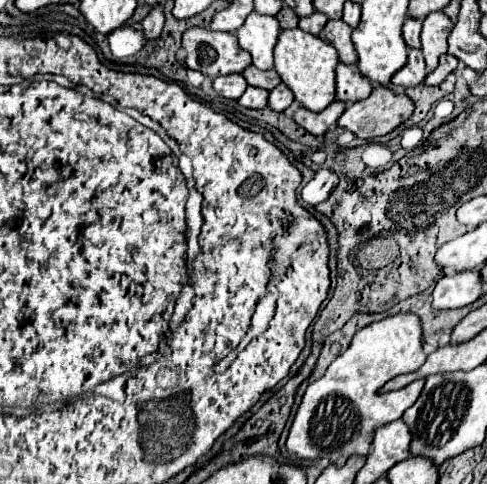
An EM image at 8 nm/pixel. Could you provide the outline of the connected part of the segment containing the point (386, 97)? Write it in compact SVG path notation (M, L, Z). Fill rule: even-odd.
M376 87L368 99L346 105L346 111L338 119L338 127L352 131L360 139L376 139L392 133L412 111L414 103L404 93L394 95L388 87Z

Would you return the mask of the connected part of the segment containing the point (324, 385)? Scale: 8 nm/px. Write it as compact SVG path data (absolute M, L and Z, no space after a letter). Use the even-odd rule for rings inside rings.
M396 313L366 325L354 335L350 347L328 365L326 373L306 389L286 441L288 451L300 459L328 457L334 465L342 465L350 455L368 455L374 429L400 419L418 399L424 381L418 379L390 393L380 393L380 387L396 375L416 371L424 361L426 353L422 351L422 325L418 315Z

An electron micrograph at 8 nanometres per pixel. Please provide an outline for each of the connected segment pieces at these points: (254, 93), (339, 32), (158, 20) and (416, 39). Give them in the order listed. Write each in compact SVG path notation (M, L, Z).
M248 87L248 89L244 91L244 95L238 99L238 103L240 103L242 107L248 107L248 109L264 109L266 103L268 103L268 91Z
M328 21L318 37L322 41L330 43L338 51L340 63L346 63L346 65L356 63L356 53L354 53L352 41L350 41L350 37L352 37L350 25L346 25L344 21Z
M158 5L158 7L154 7L154 9L150 11L150 15L142 21L142 31L144 31L146 39L152 41L152 39L158 39L158 37L160 37L162 27L164 27L164 11L162 11L162 7Z
M406 19L402 25L402 37L408 47L420 47L420 29L422 21L420 19Z

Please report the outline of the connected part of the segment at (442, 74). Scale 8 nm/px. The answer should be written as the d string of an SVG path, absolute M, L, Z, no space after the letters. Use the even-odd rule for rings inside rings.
M448 53L442 55L438 67L424 79L424 85L440 85L456 69L456 65L458 65L458 59L456 57L450 57Z

